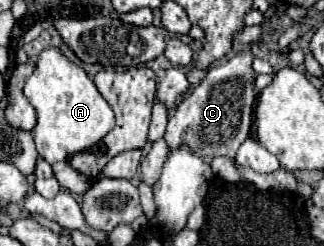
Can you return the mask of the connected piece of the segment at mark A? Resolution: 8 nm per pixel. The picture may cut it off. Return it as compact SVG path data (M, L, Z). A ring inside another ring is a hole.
M59 49L41 51L35 73L27 79L23 91L37 111L37 125L33 129L35 147L47 163L69 161L75 153L97 145L115 127L115 115L95 83L81 67L65 59Z

